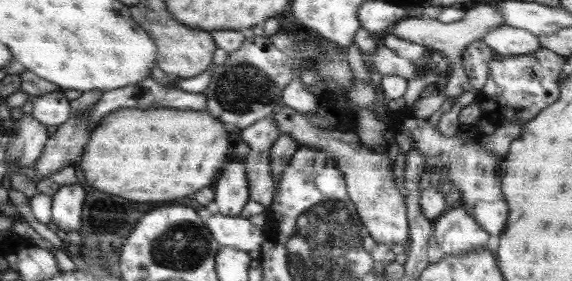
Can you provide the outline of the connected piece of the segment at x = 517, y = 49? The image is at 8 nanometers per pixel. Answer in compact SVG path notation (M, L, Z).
M506 23L488 29L481 40L501 55L526 55L542 47L534 33Z

